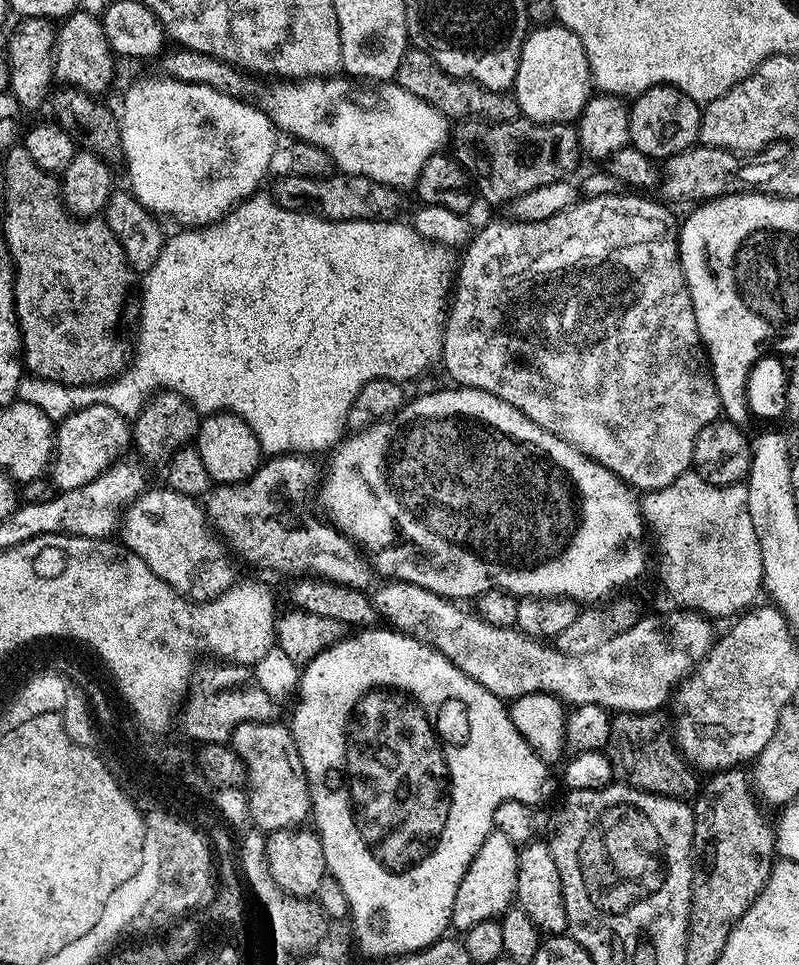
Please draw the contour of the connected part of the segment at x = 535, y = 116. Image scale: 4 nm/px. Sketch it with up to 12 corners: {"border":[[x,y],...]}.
{"border":[[529,31],[514,95],[534,124],[572,122],[594,95],[586,50]]}

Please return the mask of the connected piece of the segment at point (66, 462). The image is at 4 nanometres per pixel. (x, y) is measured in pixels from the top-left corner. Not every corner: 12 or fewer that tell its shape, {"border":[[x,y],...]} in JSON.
{"border":[[94,402],[59,421],[50,476],[60,492],[97,480],[129,421]]}

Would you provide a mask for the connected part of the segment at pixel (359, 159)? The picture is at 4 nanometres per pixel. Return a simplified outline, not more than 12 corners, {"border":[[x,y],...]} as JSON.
{"border":[[280,82],[277,129],[397,190],[449,143],[400,82]]}

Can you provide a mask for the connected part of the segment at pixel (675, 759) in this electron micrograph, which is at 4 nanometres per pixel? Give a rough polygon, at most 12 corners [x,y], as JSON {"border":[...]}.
{"border":[[659,711],[614,720],[627,783],[697,795],[689,764]]}

